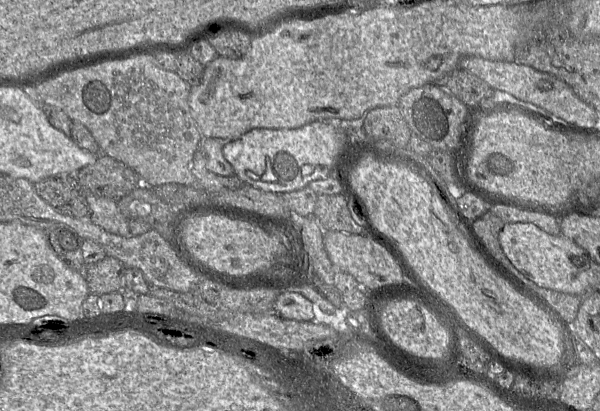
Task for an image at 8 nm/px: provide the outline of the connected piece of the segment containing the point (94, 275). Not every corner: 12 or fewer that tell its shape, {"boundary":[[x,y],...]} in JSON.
{"boundary":[[106,256],[84,269],[89,292],[122,291],[126,267]]}

